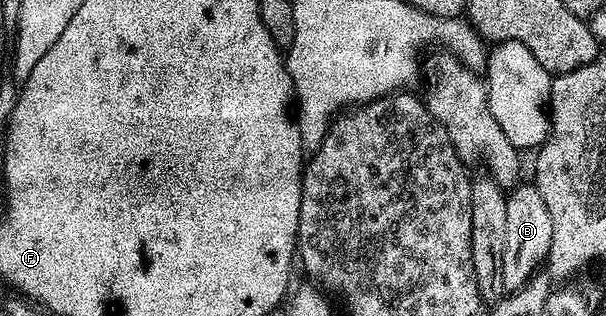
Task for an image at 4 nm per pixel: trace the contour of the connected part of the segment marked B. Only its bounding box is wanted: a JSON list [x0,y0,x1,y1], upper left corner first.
[500,181,552,293]

